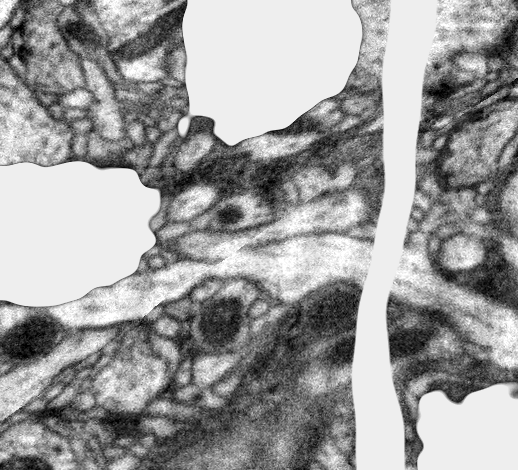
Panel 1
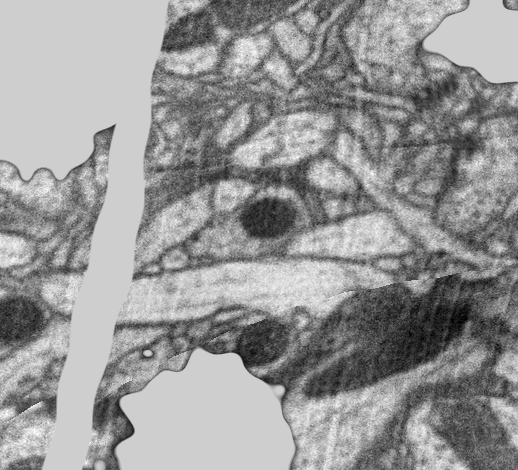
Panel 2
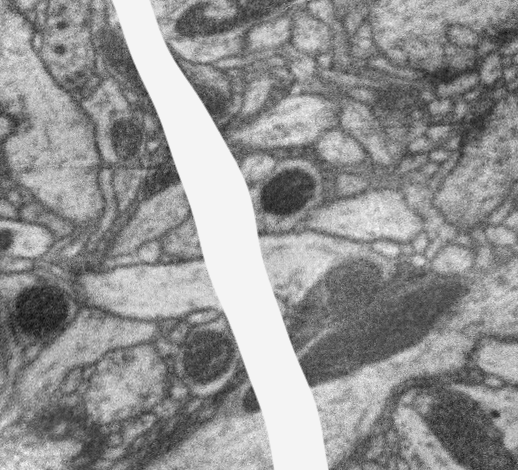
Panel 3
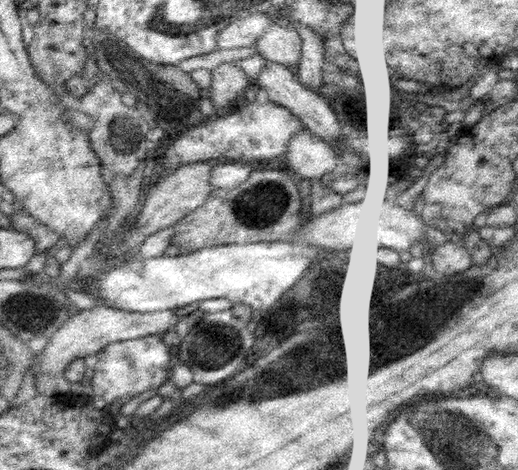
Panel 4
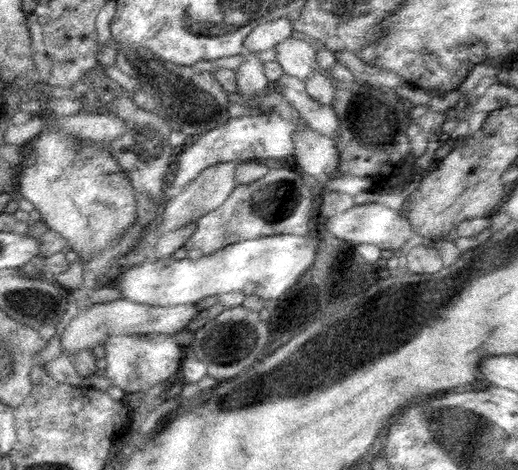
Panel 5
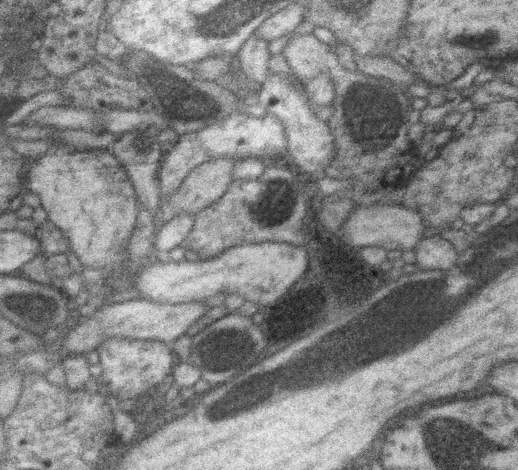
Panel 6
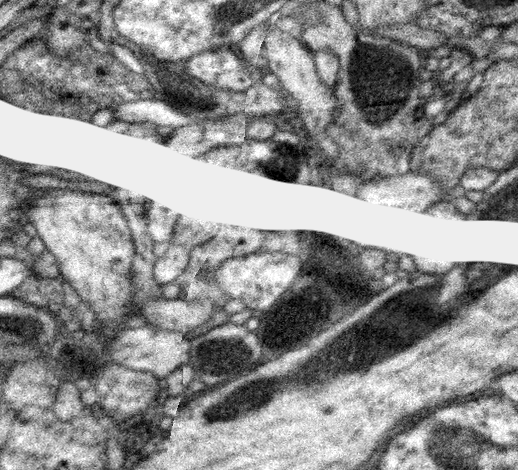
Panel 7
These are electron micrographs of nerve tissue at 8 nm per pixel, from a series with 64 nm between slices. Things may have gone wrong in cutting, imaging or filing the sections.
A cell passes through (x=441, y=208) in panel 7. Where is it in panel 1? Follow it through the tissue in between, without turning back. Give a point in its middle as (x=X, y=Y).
(x=463, y=253)

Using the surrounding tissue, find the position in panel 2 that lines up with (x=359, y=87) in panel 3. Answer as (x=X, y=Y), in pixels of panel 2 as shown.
(x=342, y=106)

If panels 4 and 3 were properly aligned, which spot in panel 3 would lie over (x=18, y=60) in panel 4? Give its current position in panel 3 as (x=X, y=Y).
(x=27, y=61)

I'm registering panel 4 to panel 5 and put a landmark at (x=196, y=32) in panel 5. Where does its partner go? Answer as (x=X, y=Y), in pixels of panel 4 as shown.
(x=171, y=32)

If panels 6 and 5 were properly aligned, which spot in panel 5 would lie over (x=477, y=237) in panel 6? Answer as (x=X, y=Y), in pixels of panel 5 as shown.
(x=461, y=248)

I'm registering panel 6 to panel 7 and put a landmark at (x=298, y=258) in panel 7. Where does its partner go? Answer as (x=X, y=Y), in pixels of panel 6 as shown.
(x=300, y=251)

